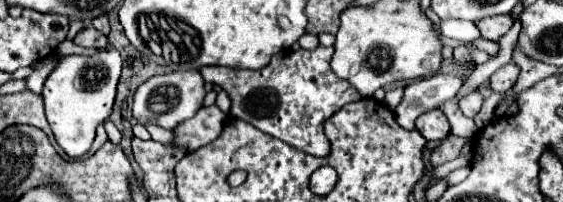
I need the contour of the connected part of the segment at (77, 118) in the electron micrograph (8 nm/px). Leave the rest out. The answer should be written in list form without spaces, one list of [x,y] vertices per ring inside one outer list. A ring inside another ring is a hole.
[[[109,47],[93,57],[85,55],[67,55],[61,57],[53,73],[47,77],[43,87],[43,101],[45,101],[45,115],[55,135],[55,141],[61,149],[79,159],[85,155],[95,139],[95,129],[105,123],[113,111],[117,81],[121,75],[121,55],[117,49]]]

